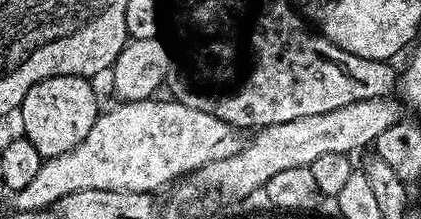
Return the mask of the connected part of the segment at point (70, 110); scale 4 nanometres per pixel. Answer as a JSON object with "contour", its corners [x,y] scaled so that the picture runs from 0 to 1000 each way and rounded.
{"contour":[[[128,342],[119,361],[100,361],[100,379],[81,379],[81,397],[71,397],[71,416],[62,416],[43,502],[43,539],[48,534],[50,562],[57,566],[52,621],[71,653],[81,653],[81,676],[90,685],[95,717],[112,726],[157,708],[157,689],[185,671],[185,653],[195,653],[195,635],[204,635],[204,616],[214,616],[214,580],[223,580],[228,539],[242,511],[242,484],[228,466],[228,406],[219,388],[226,384],[207,352]]]}

